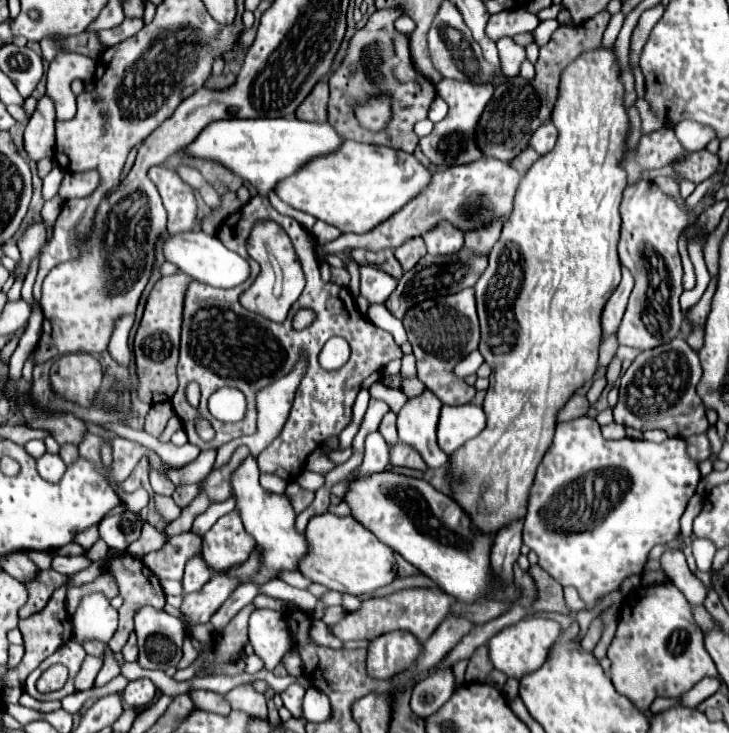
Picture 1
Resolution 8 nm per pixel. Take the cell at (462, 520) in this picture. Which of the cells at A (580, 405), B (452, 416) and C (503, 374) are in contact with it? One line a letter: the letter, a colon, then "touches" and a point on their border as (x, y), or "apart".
A: apart
B: apart
C: touches (469, 518)

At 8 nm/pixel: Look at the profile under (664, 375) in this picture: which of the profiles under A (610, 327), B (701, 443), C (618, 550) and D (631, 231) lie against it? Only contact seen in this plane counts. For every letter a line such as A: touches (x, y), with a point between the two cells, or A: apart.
A: apart
B: touches (694, 434)
C: touches (676, 437)
D: touches (660, 345)

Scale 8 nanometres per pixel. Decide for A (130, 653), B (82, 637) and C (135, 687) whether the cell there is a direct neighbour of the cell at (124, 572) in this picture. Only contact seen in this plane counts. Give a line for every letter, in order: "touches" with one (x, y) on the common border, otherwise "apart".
A: touches (125, 642)
B: touches (116, 627)
C: apart

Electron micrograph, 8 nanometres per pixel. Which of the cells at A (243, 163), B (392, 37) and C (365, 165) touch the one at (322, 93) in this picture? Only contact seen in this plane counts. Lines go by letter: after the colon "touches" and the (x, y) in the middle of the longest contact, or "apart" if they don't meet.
A: touches (309, 121)
B: touches (328, 99)
C: apart

